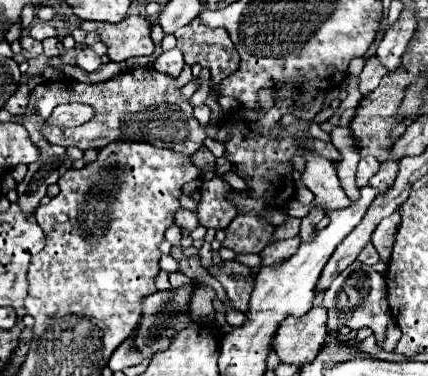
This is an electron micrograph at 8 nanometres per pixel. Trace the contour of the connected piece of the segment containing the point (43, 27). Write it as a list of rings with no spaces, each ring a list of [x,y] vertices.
[[[37,22],[31,26],[29,34],[35,38],[35,40],[45,40],[45,38],[51,38],[51,36],[57,36],[57,28],[49,22]]]

